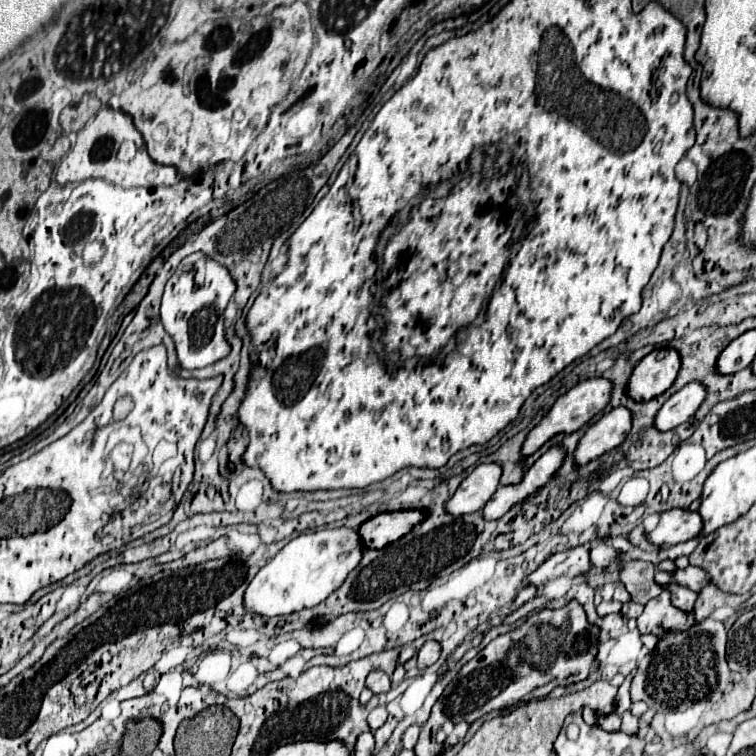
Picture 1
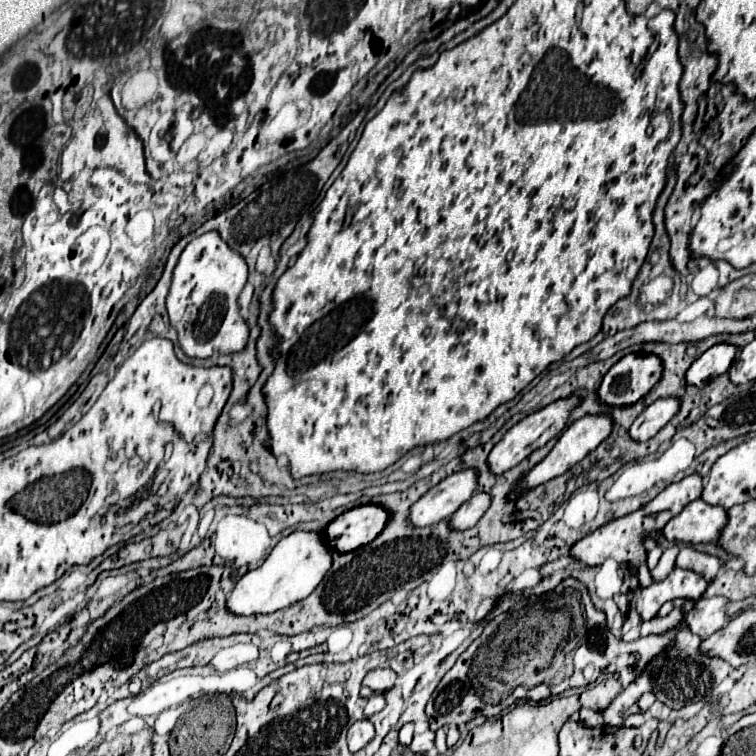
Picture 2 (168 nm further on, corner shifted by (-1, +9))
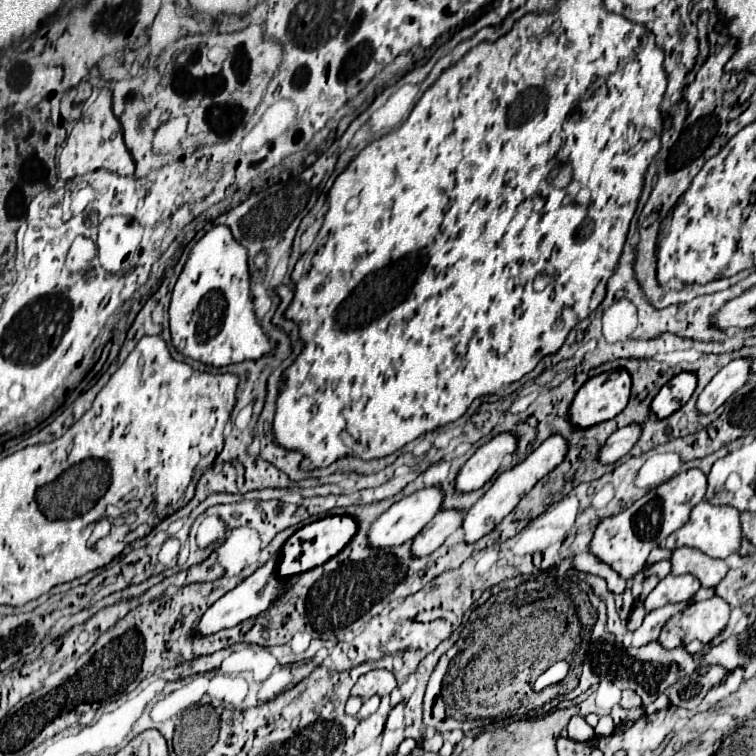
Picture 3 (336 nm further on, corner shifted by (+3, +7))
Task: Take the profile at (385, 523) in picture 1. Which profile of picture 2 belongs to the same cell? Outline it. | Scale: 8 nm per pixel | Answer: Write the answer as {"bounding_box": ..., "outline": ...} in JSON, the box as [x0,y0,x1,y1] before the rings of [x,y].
{"bounding_box":[324,506,388,554],"outline":[[[356,506],[332,520],[326,526],[324,536],[328,536],[328,544],[332,544],[332,548],[336,548],[338,554],[352,552],[372,542],[382,532],[386,520],[388,512],[380,506]]]}

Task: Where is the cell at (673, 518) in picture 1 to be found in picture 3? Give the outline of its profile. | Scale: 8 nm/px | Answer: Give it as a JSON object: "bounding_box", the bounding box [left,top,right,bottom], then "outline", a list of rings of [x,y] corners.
{"bounding_box":[666,500,742,558],"outline":[[[702,500],[700,504],[696,504],[692,508],[688,522],[668,536],[666,548],[676,550],[676,546],[692,546],[692,548],[698,548],[712,558],[726,558],[738,550],[740,540],[742,540],[740,512],[732,506],[712,506],[710,502]]]}

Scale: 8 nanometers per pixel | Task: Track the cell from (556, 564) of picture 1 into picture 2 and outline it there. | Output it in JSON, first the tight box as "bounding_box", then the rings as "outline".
{"bounding_box":[572,472,702,586],"outline":[[[698,472],[682,478],[680,482],[672,482],[668,484],[654,500],[650,500],[648,504],[644,504],[640,510],[626,514],[622,518],[614,518],[612,522],[600,526],[598,530],[594,530],[590,536],[582,538],[578,544],[572,546],[572,556],[588,566],[598,566],[602,564],[606,558],[614,558],[620,566],[628,566],[628,570],[636,572],[640,586],[650,586],[652,578],[650,578],[650,570],[646,566],[646,550],[644,550],[644,540],[650,538],[656,532],[662,532],[664,524],[668,524],[670,518],[678,516],[682,512],[682,508],[686,504],[690,504],[692,500],[698,500],[702,494],[702,476]]]}

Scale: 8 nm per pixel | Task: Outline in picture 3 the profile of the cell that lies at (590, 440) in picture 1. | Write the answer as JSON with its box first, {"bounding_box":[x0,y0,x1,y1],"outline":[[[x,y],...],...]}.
{"bounding_box":[464,434,570,542],"outline":[[[554,434],[548,440],[544,440],[542,446],[536,448],[524,462],[520,462],[514,468],[502,472],[496,478],[494,486],[470,510],[466,510],[466,518],[464,518],[464,540],[466,542],[476,542],[484,534],[488,534],[506,514],[510,514],[516,508],[516,504],[532,490],[532,486],[536,486],[538,480],[542,480],[546,474],[550,474],[556,466],[560,466],[566,460],[568,450],[570,450],[568,440],[564,436],[560,436],[560,434]]]}

